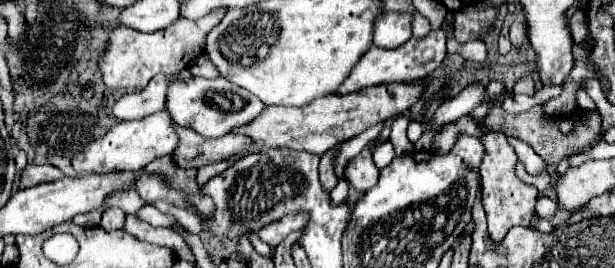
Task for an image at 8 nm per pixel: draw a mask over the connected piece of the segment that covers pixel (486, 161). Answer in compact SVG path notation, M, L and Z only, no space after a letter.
M485 131L481 135L481 143L485 147L485 155L479 165L481 173L481 189L483 189L483 207L487 213L489 223L489 235L493 241L503 241L507 231L515 225L529 227L529 223L535 219L535 203L537 203L537 189L533 185L523 183L515 175L515 163L517 155L513 147L507 143L507 137L497 131Z

